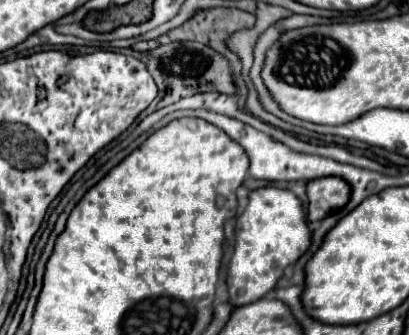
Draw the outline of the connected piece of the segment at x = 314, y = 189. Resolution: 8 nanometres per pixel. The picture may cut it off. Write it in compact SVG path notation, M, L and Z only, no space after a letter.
M328 176L310 180L306 184L306 194L308 194L306 206L308 222L314 222L326 218L334 210L340 210L350 198L350 186L342 178Z

